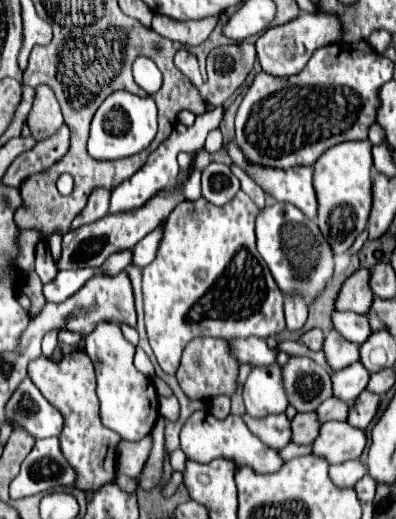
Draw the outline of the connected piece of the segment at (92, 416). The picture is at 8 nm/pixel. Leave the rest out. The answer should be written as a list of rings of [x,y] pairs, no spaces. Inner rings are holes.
[[[65,354],[59,364],[41,356],[29,364],[29,378],[41,394],[63,414],[65,428],[59,436],[61,450],[77,472],[77,488],[89,492],[97,490],[115,478],[115,450],[119,436],[105,428],[99,420],[99,398],[95,392],[95,368],[87,354]]]

